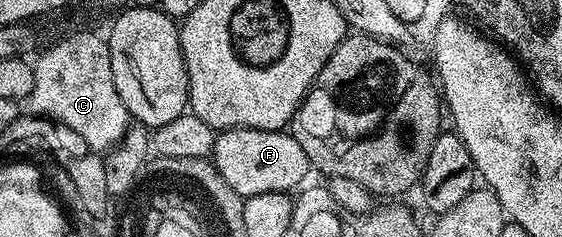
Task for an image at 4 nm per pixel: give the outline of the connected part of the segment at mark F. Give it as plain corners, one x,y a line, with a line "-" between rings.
231,127
228,131
218,132
213,162
225,177
225,185
242,197
257,193
294,192
307,171
312,170
309,157
305,157
305,149
301,149
286,130
262,131
252,127

